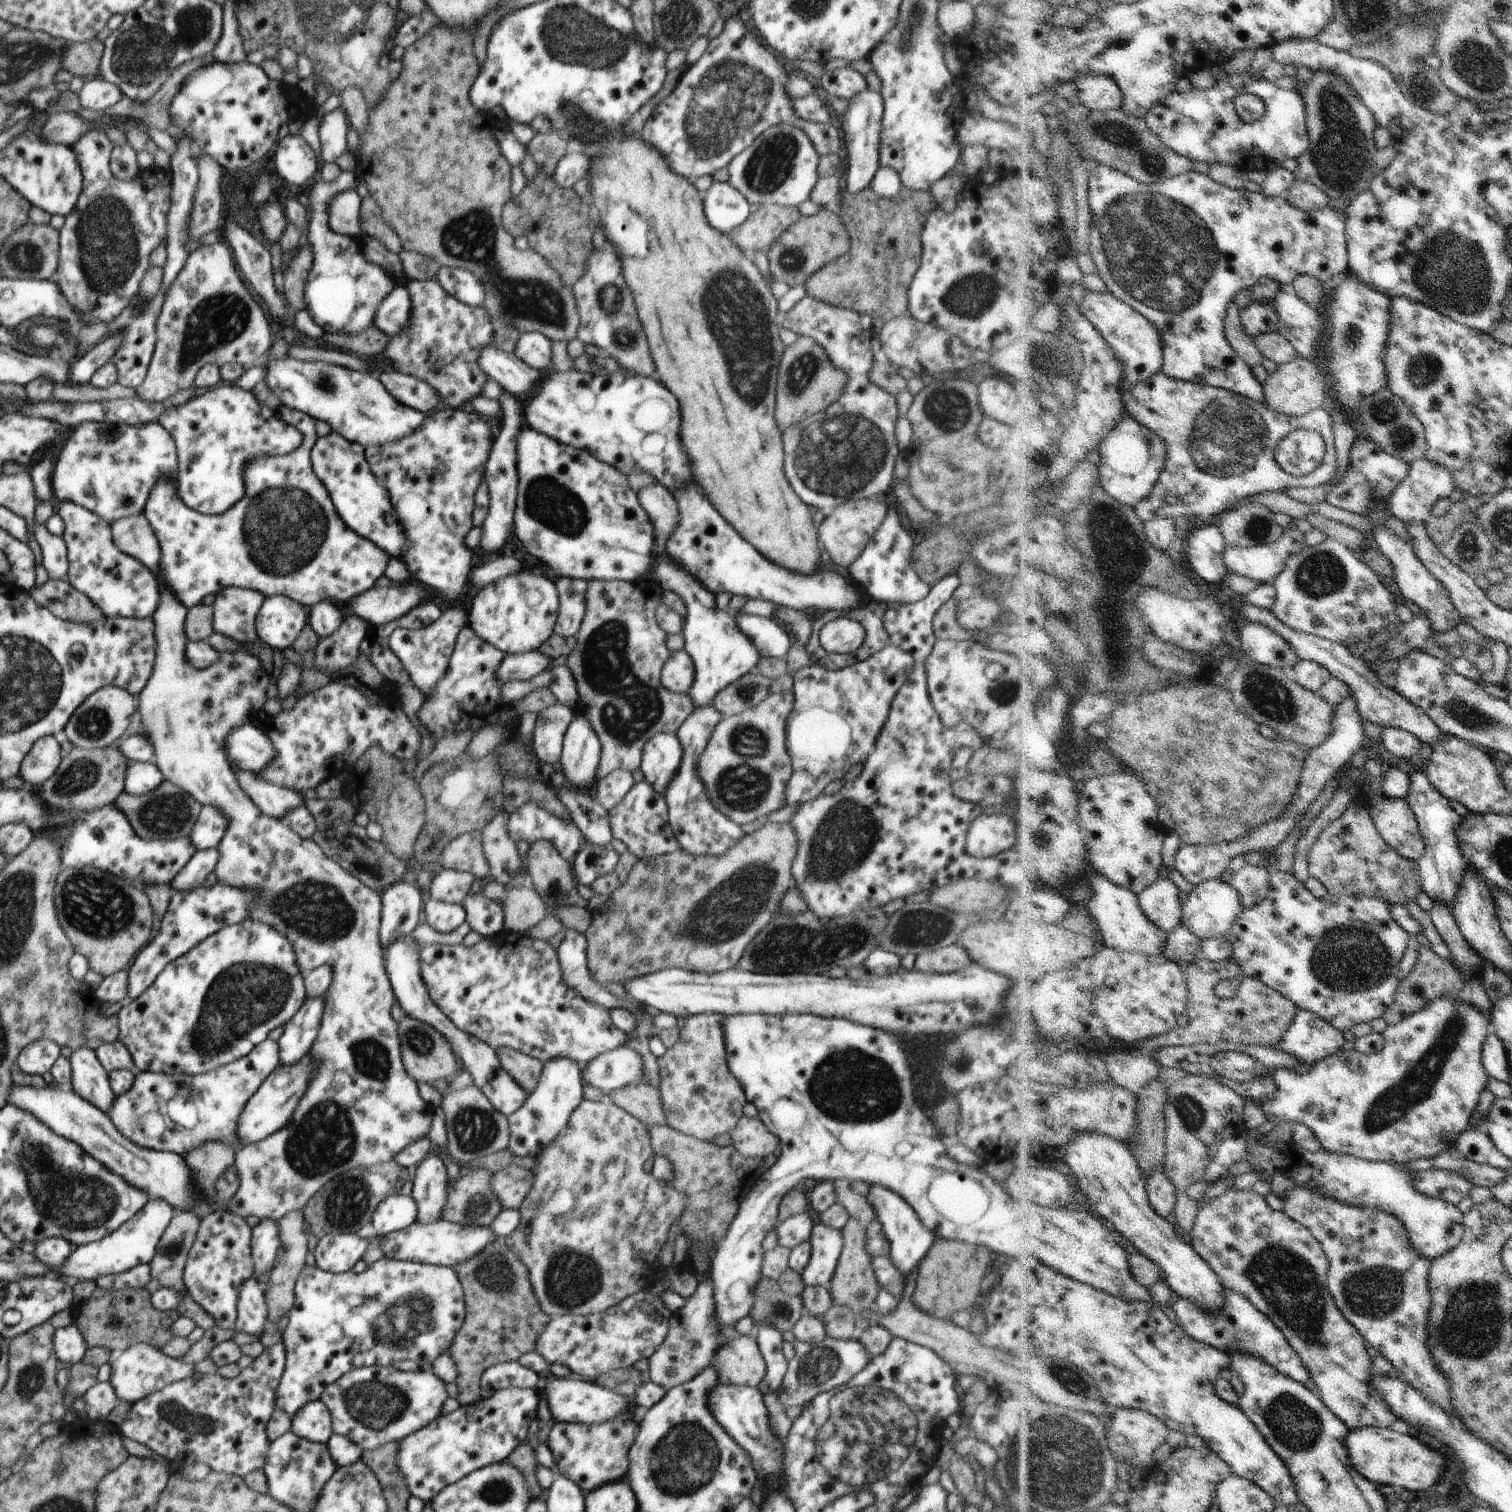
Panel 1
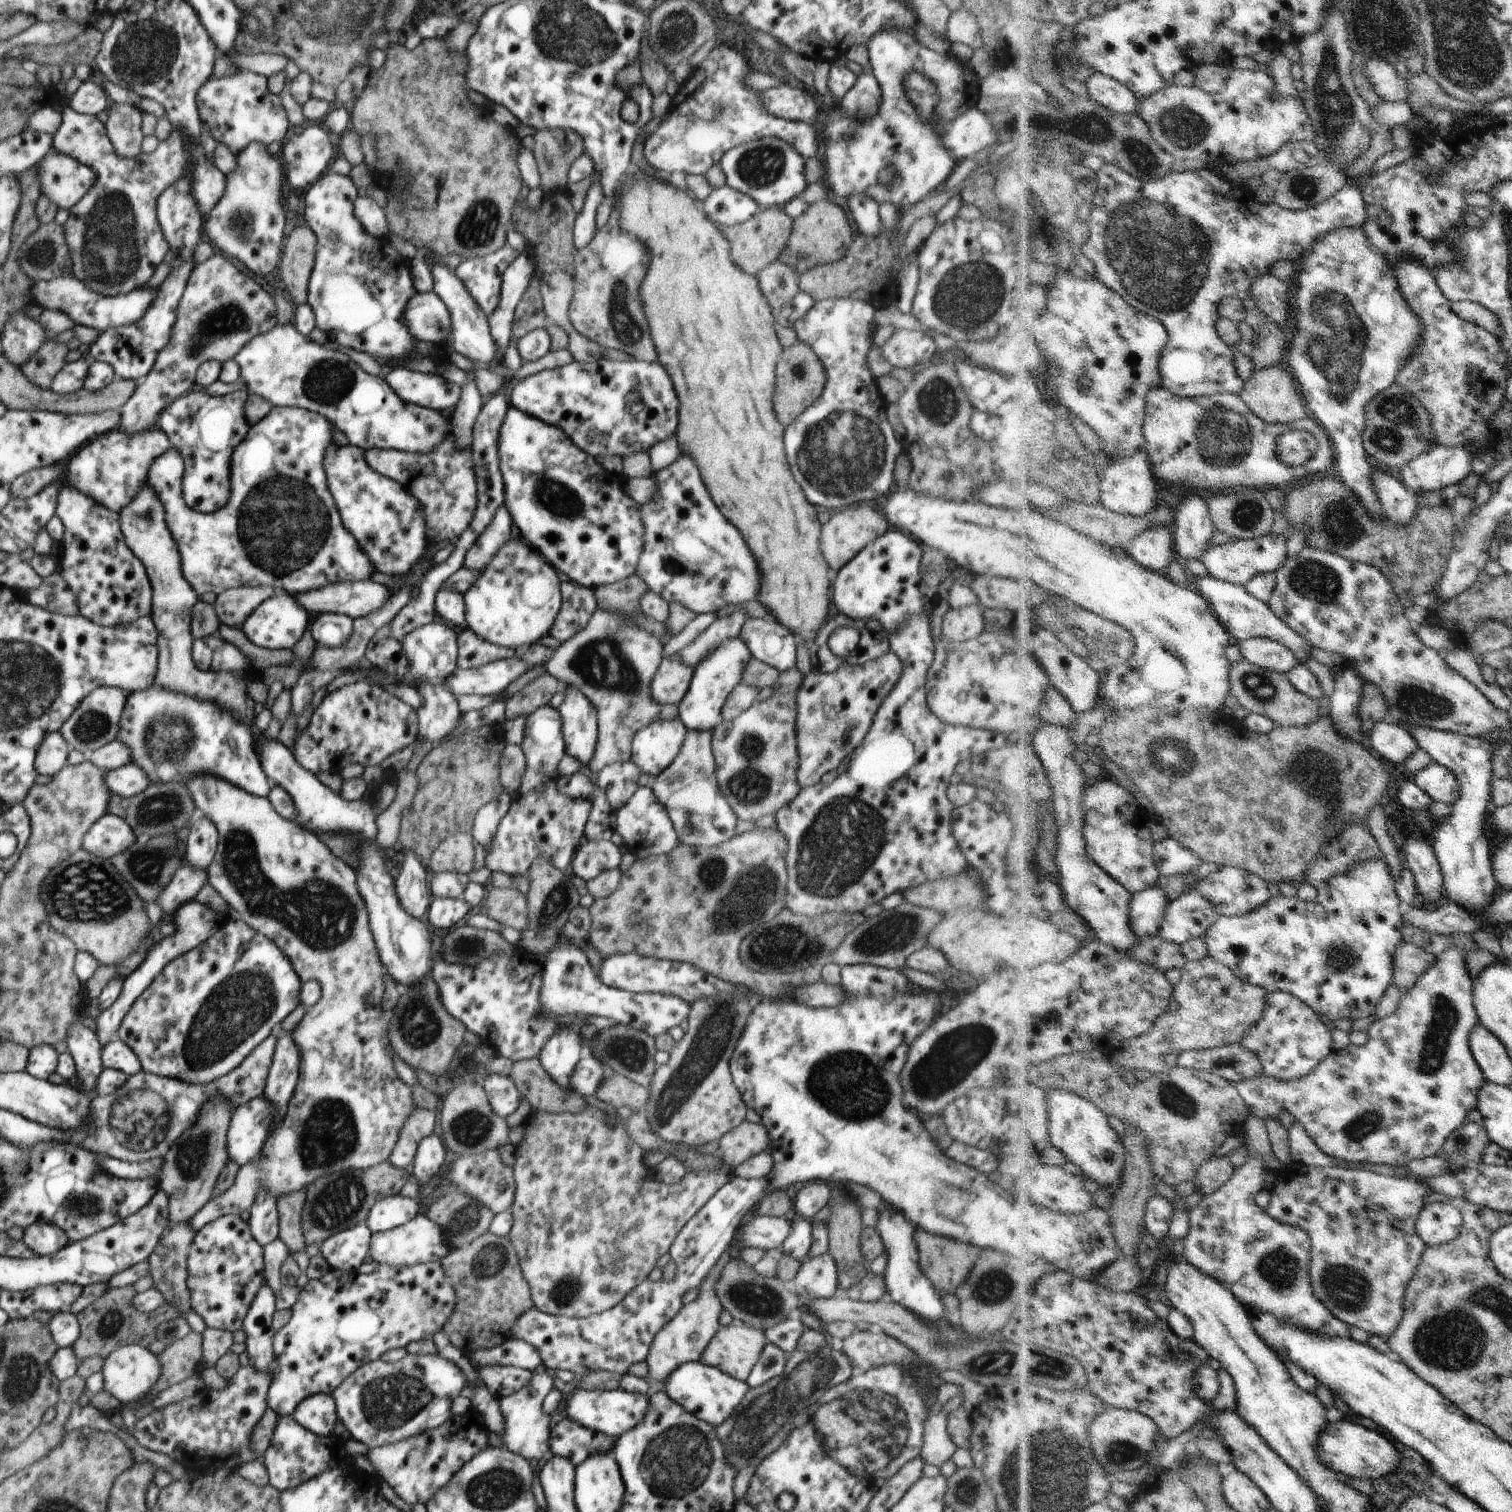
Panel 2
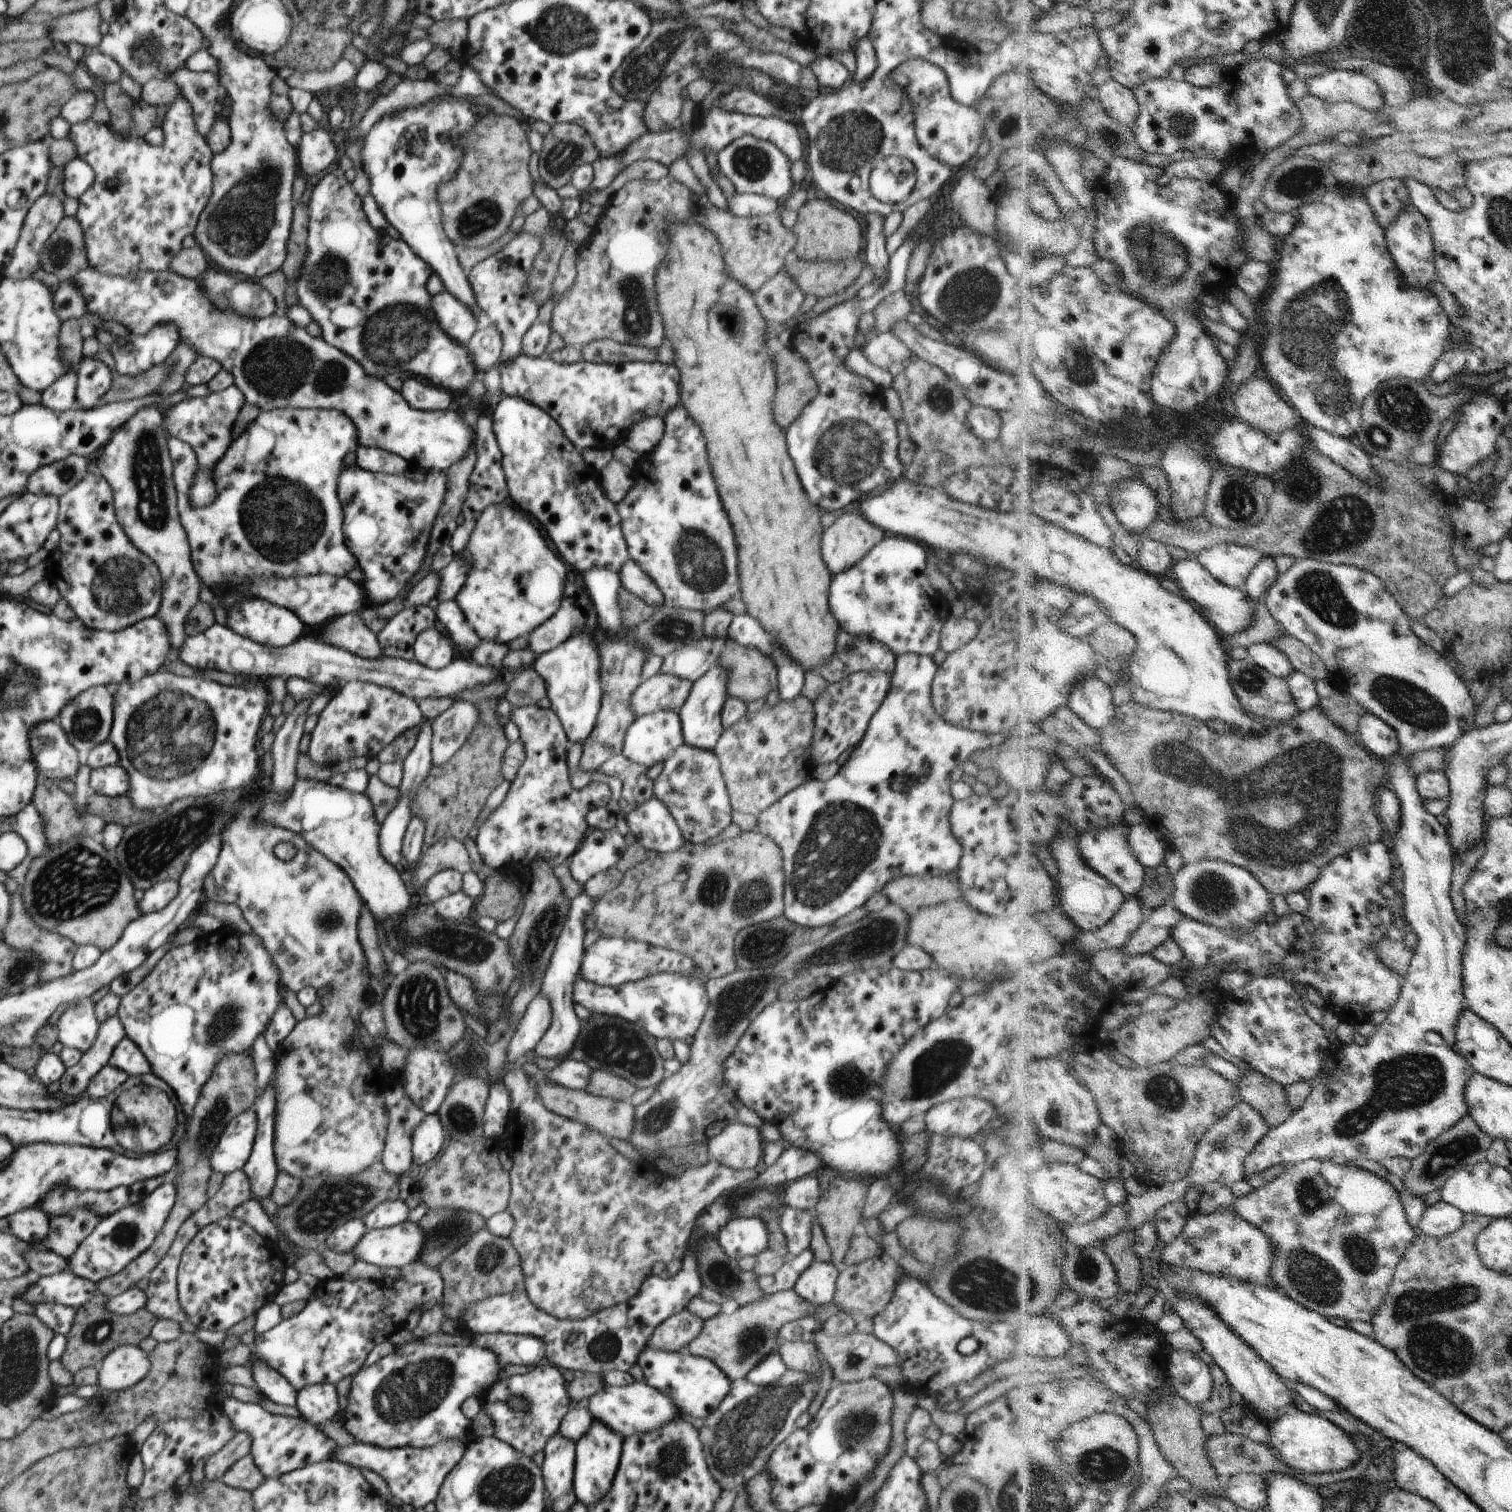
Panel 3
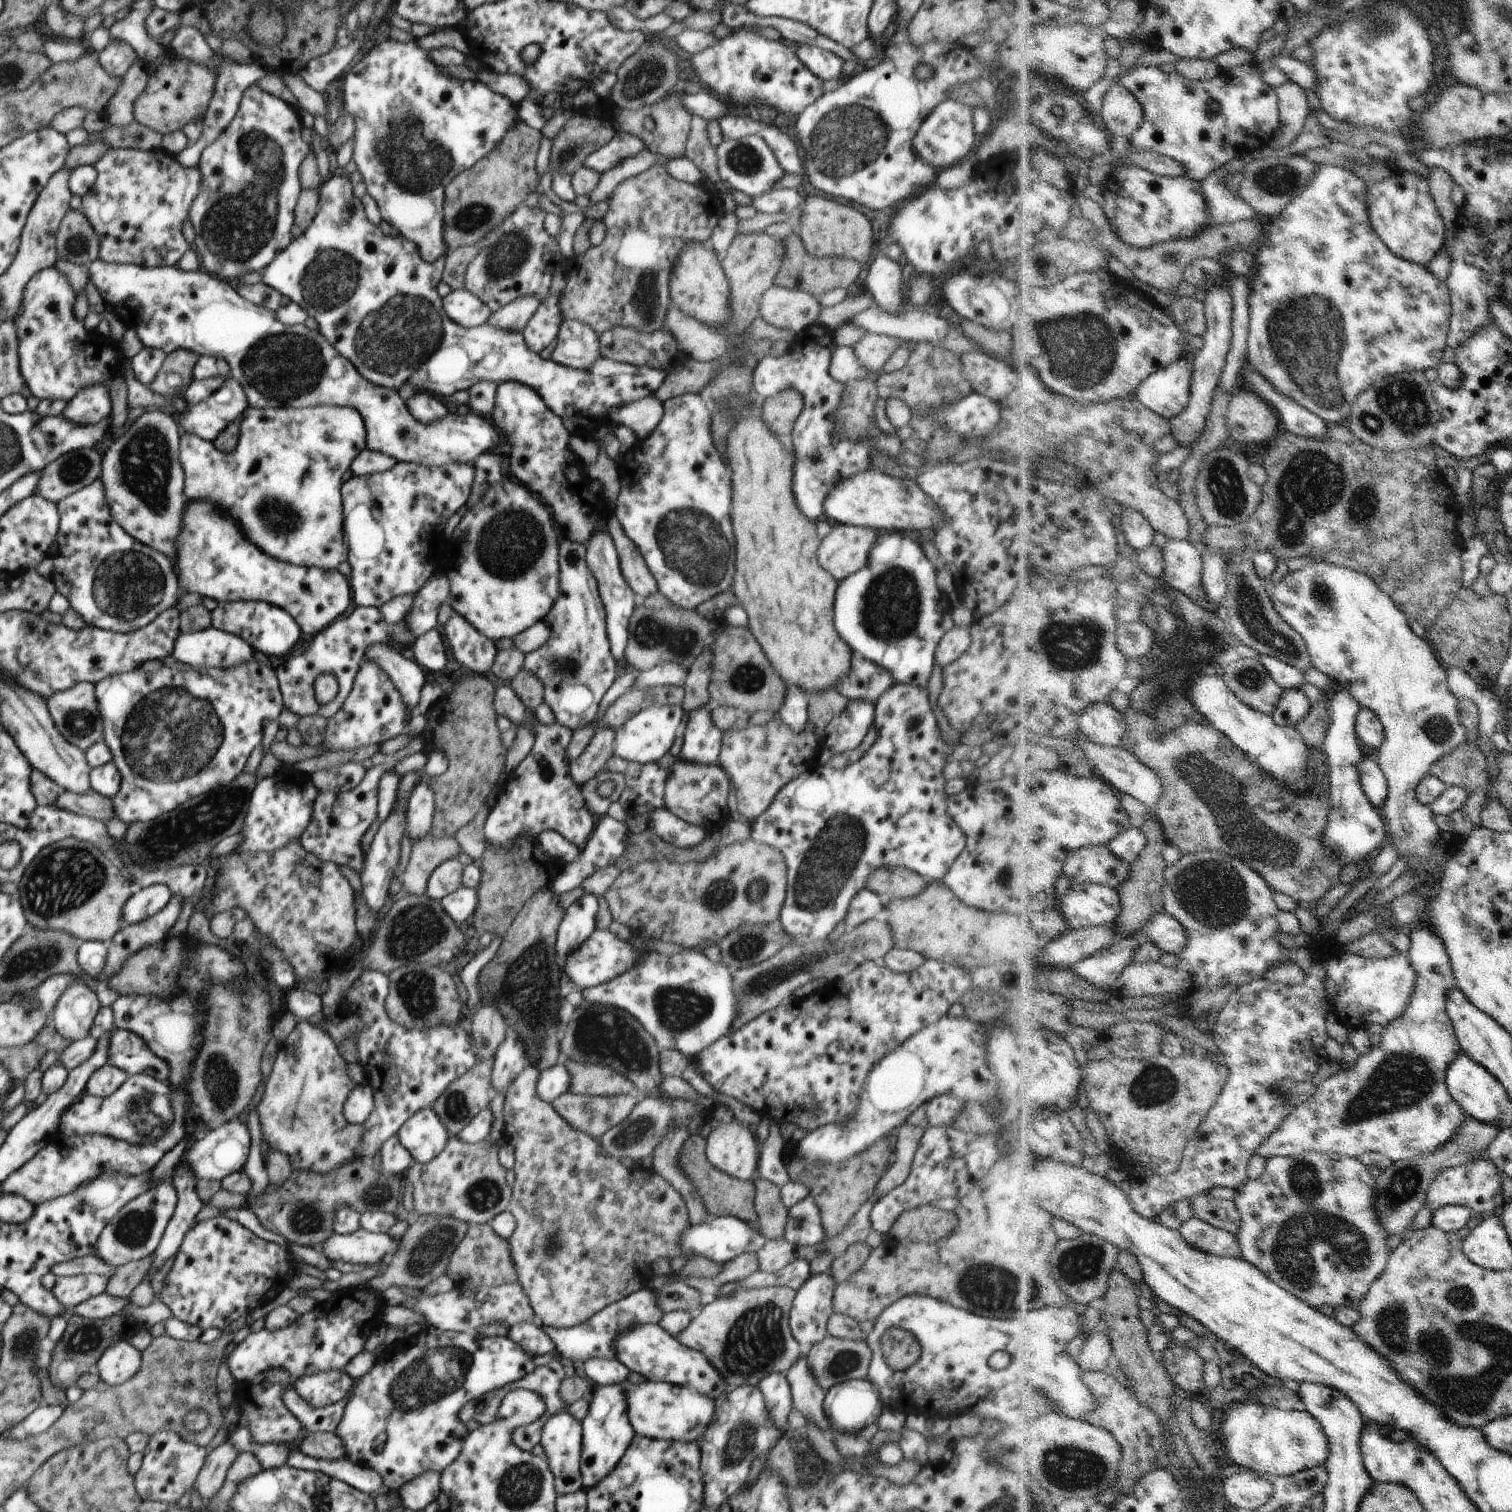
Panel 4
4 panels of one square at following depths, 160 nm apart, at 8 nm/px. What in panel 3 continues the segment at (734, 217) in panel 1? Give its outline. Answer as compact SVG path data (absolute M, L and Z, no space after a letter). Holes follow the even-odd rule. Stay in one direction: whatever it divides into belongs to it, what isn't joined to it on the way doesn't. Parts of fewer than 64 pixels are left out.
M734 193L727 198L727 211L738 218L764 216L778 211L780 202L755 194Z

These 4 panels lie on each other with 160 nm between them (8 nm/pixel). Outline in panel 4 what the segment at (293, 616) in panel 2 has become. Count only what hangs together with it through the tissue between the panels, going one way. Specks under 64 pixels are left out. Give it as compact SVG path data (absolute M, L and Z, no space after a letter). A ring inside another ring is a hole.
M264 601L219 602L211 612L211 626L239 636L263 658L288 654L302 634L302 629L287 610Z

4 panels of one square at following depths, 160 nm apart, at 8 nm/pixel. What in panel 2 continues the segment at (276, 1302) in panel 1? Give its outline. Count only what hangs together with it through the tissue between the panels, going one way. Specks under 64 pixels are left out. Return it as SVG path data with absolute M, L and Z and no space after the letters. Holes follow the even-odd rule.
M300 1190L277 1200L279 1237L290 1253L304 1253L306 1250L307 1242L301 1227L301 1212L306 1197L306 1190Z

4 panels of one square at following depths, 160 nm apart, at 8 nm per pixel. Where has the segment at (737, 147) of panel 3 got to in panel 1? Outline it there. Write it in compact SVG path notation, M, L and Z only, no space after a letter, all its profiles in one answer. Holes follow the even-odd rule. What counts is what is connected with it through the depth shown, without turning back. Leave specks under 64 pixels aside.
M777 124L767 128L760 136L756 137L748 148L738 153L727 166L729 172L728 182L752 206L761 205L784 205L787 207L798 207L811 195L812 189L816 186L819 178L817 171L820 155L814 148L809 136L800 128L791 124Z

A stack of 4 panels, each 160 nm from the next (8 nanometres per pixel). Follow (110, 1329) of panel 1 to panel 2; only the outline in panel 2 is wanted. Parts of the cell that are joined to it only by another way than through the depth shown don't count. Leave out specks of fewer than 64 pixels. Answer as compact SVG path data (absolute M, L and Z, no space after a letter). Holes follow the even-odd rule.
M126 1285L117 1289L108 1288L103 1295L77 1314L77 1319L80 1321L79 1337L72 1348L78 1363L91 1356L101 1356L105 1359L122 1345L138 1343L147 1347L156 1339L157 1328L161 1323L180 1316L179 1310L168 1303L149 1313L139 1311L133 1305L136 1293L135 1285Z

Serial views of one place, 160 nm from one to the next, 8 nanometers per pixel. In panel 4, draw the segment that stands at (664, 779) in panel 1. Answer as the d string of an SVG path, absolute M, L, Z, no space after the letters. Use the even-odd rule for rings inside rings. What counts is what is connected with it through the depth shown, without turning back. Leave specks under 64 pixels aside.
M656 703L642 709L616 729L613 754L617 757L640 764L657 763L672 748L676 730L682 722L685 711L681 706L661 705Z

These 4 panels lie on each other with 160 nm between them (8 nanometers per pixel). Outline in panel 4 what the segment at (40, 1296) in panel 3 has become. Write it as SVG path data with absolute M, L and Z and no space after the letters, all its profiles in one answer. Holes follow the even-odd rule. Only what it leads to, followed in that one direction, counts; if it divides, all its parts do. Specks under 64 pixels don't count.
M97 1274L89 1275L72 1275L67 1277L57 1277L54 1286L51 1288L52 1294L56 1297L56 1300L72 1313L75 1306L78 1306L82 1301L88 1300L90 1297L95 1297L96 1295L105 1292L105 1288L108 1282L108 1278L104 1275L100 1276Z

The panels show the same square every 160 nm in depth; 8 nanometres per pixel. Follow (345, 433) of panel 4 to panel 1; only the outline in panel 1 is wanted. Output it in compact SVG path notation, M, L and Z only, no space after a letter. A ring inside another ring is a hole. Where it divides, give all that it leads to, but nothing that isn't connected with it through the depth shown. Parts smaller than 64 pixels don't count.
M280 404L276 414L303 434L302 444L291 453L258 457L247 462L244 471L245 495L232 508L219 515L205 515L188 508L177 495L176 481L163 477L154 485L143 513L161 548L159 576L165 586L187 609L200 603L206 594L223 588L240 587L261 592L266 598L284 595L309 608L328 599L340 606L370 590L384 575L390 560L387 552L346 526L311 463L311 450L317 441L315 421L302 411Z

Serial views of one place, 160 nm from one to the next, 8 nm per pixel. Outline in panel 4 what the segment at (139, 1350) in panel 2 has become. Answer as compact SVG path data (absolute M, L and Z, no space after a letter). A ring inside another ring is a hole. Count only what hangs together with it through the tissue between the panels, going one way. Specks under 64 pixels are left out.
M127 1338L106 1347L95 1369L100 1380L109 1385L119 1385L130 1380L141 1367L141 1352Z

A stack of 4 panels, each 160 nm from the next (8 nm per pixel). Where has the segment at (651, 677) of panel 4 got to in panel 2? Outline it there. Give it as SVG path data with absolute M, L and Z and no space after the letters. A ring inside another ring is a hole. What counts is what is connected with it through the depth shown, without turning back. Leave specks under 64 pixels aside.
M740 608L731 615L718 617L694 642L677 655L683 660L683 663L695 668L711 650L716 650L722 642L729 638L738 637L748 618L744 609Z

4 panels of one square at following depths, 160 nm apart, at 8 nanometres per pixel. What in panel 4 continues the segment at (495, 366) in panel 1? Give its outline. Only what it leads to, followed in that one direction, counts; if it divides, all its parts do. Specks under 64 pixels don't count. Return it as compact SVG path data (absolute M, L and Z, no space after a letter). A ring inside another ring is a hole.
M387 40L375 45L368 54L362 56L362 60L358 62L352 69L347 70L342 76L344 79L344 104L346 113L352 114L355 118L355 137L353 159L357 164L357 170L362 174L362 180L366 184L367 194L370 195L378 205L381 217L386 220L390 226L394 226L400 235L408 240L414 241L417 244L422 260L434 262L444 255L448 254L449 250L445 246L443 239L444 232L444 188L458 173L465 171L467 168L474 166L480 159L483 159L494 147L497 142L503 139L506 131L513 128L513 124L517 123L517 104L512 104L504 96L494 93L490 88L477 80L457 81L449 76L443 75L430 60L425 49L421 49L417 45L417 40L408 42L407 44L398 43L392 40Z

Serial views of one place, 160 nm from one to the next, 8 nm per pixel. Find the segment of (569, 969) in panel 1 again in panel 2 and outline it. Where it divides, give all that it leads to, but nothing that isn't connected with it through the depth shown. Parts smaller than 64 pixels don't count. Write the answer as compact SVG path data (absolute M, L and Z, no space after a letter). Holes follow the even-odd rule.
M564 942L547 954L542 964L541 1013L549 1017L571 1014L604 1016L616 1023L630 1025L636 1030L646 1031L655 1038L668 1032L673 1026L684 1025L691 1005L674 995L660 993L631 993L604 984L590 965L582 946Z

